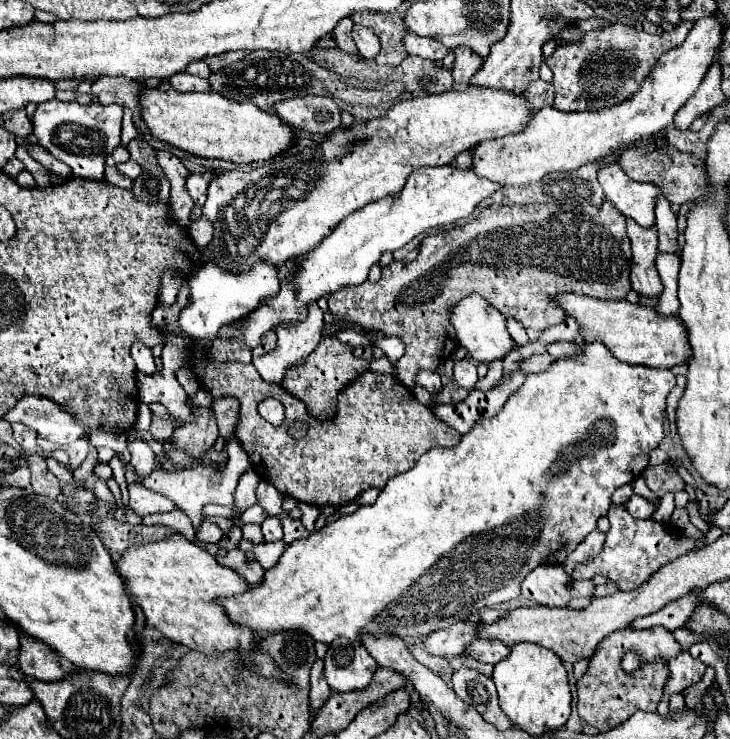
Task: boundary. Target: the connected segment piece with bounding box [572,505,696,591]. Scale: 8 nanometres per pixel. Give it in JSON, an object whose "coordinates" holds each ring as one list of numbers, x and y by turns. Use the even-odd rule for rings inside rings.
{"coordinates":[[612,505,608,511,610,531,606,533,604,549,598,557,580,563,572,571,572,579,592,579,594,575,604,575,610,581,618,583,622,591,632,591,640,587,652,573,656,573,668,561,694,549,696,541,678,533,676,527,658,523,654,519,634,519,624,505]]}

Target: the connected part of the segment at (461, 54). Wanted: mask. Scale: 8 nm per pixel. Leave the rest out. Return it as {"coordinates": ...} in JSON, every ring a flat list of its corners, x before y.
{"coordinates":[[458,47,454,53,456,53,456,61,452,67,454,81,456,81,456,85,468,85,470,77,480,69,480,65,484,61,482,61,482,57,472,53,472,49,468,49,468,47]]}

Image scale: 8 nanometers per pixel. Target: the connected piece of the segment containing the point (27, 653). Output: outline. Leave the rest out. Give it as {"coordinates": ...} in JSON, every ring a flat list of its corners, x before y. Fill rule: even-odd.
{"coordinates":[[20,631,20,669,30,679,40,681,60,681,66,677,64,669,60,667,60,657,44,645,44,641,36,641,32,635]]}

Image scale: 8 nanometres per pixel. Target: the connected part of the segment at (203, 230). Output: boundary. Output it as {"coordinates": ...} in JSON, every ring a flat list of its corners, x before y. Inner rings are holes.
{"coordinates":[[198,217,196,221,192,221,190,223,190,227,188,227,188,231,190,231,190,235,192,235,192,239,194,239,194,243,198,245,198,247,206,247,206,245,210,245,210,241,212,241,212,237,214,237,214,225,212,225,212,221,208,219,208,217]]}

